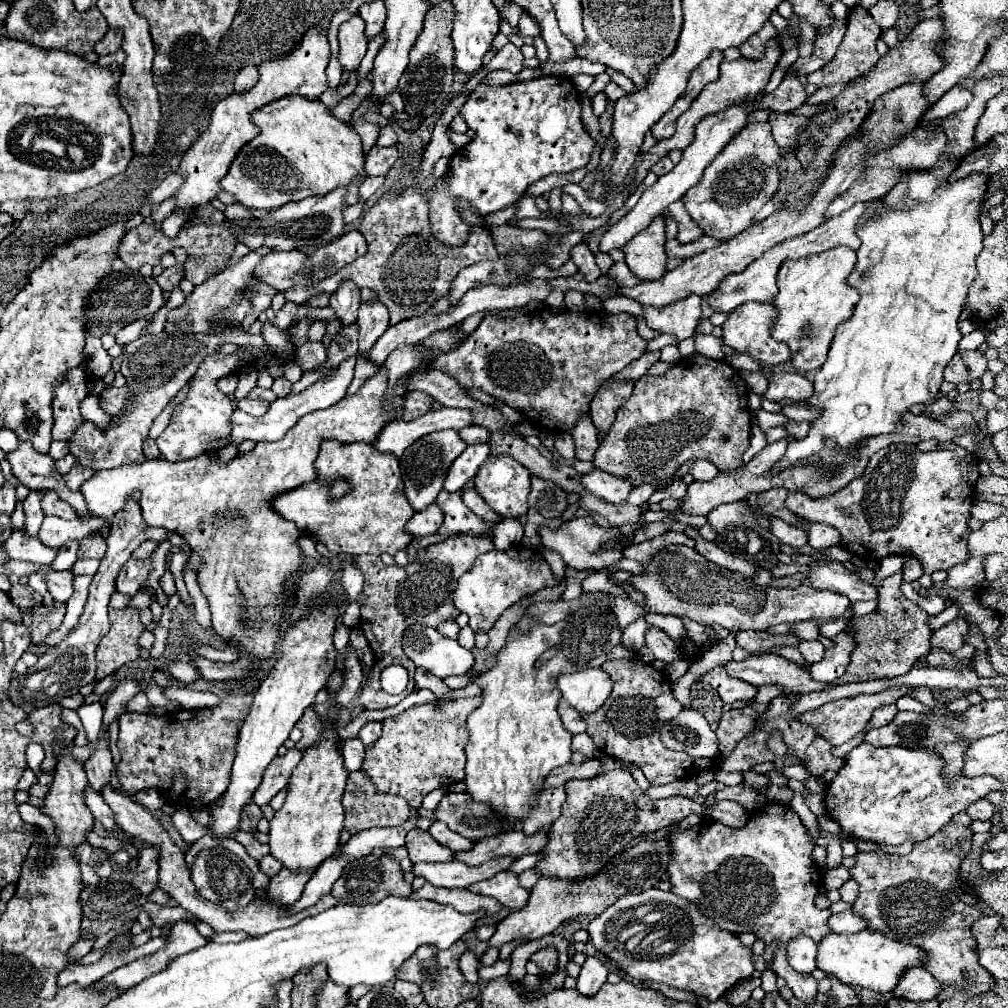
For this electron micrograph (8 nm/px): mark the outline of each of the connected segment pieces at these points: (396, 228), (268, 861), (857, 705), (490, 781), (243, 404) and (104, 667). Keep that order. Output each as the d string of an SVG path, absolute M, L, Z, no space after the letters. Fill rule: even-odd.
M462 85L454 97L448 101L448 107L442 111L432 139L424 151L424 161L420 165L420 173L416 177L414 187L408 187L406 191L402 191L400 195L396 193L384 193L376 205L364 213L366 217L362 217L360 223L360 233L366 237L368 241L368 251L364 257L358 257L354 263L346 265L344 269L340 269L336 275L316 283L314 287L302 287L302 285L294 285L292 289L284 291L286 301L292 303L306 303L310 297L328 291L334 293L338 289L338 285L346 279L354 281L358 287L366 287L378 293L378 299L388 307L390 311L390 325L396 325L404 319L412 319L416 315L424 315L440 297L444 297L448 293L448 287L452 283L452 279L456 279L456 275L464 269L470 267L472 263L480 261L497 261L499 254L495 248L494 242L490 236L490 231L482 225L476 225L470 231L470 239L466 245L462 247L448 247L444 243L440 243L432 233L430 233L430 221L428 221L428 203L426 203L426 193L420 191L420 183L424 179L428 179L432 175L432 169L436 165L436 161L440 157L452 157L452 153L456 151L454 143L450 143L448 135L446 135L446 127L450 125L450 121L460 113L464 101L468 99L470 91Z
M266 855L266 857L260 861L260 869L262 869L268 877L274 877L274 875L282 869L282 865L280 865L280 861L276 861L276 859L272 859L270 855Z
M888 687L880 693L872 693L872 695L856 695L856 697L848 697L848 699L838 699L838 701L832 701L832 703L826 703L822 705L820 709L816 711L806 711L802 715L802 721L804 723L810 723L816 727L816 735L824 737L826 741L830 741L832 745L842 745L846 743L848 739L852 739L856 733L864 731L864 727L868 725L874 709L882 707L882 705L888 705L888 703L896 703L900 697L912 693L914 689L912 687Z
M598 601L582 605L576 613L568 615L568 619L552 627L540 625L536 621L530 621L528 633L522 633L518 623L510 627L506 645L496 655L496 665L488 673L476 679L476 683L482 689L484 701L478 709L472 711L472 715L468 715L468 723L466 723L470 731L470 739L466 743L468 761L466 761L464 781L474 801L490 803L498 815L510 817L514 821L526 817L530 807L536 805L534 799L542 791L542 783L546 775L554 767L566 765L572 755L570 751L572 735L562 727L562 721L558 715L558 703L562 697L556 685L558 677L564 673L576 673L588 667L600 667L606 661L610 649L620 643L620 635L622 635L622 629L616 627L616 617L612 617L612 613L608 613L608 609L604 609L604 605L600 605ZM550 647L556 649L558 659L548 659L544 665L536 667L536 661L540 659L540 655Z
M240 399L238 403L236 403L242 411L246 411L248 415L254 415L254 417L260 417L260 415L264 415L266 411L268 411L268 401L262 401L262 399L256 399L256 401L250 401L250 399Z
M134 609L110 611L110 631L96 649L96 679L104 679L118 667L140 657L138 637L142 631L144 625L140 623L140 615Z

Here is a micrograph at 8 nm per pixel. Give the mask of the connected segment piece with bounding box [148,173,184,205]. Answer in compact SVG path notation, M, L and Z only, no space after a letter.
M170 173L162 183L160 183L160 187L156 187L150 195L148 195L148 203L152 203L152 205L160 205L164 199L168 199L168 197L172 197L174 193L176 193L176 189L182 185L182 177L180 175L176 175L176 173Z

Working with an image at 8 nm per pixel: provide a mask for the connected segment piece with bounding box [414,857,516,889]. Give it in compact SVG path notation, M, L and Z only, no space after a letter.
M496 857L480 867L468 867L462 861L450 863L416 863L414 875L424 877L428 883L436 887L466 887L484 879L494 877L500 871L506 871L516 859L512 857Z

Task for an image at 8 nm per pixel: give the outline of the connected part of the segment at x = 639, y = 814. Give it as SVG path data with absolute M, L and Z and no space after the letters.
M622 769L597 775L592 779L572 779L566 783L566 793L568 799L562 807L562 815L552 825L550 841L542 849L546 857L536 865L536 871L544 877L592 877L610 861L610 857L620 853L634 837L664 829L692 813L710 813L714 821L720 821L734 829L744 827L748 823L746 809L734 801L714 801L714 805L706 807L686 797L668 797L658 801L648 799L634 781L634 777Z

